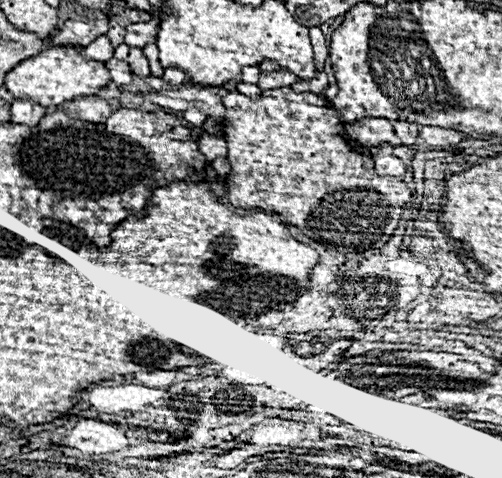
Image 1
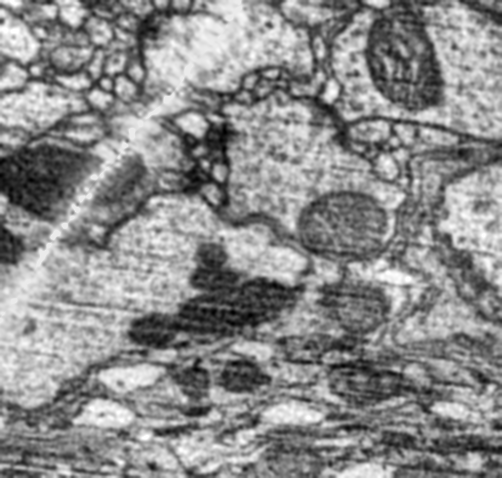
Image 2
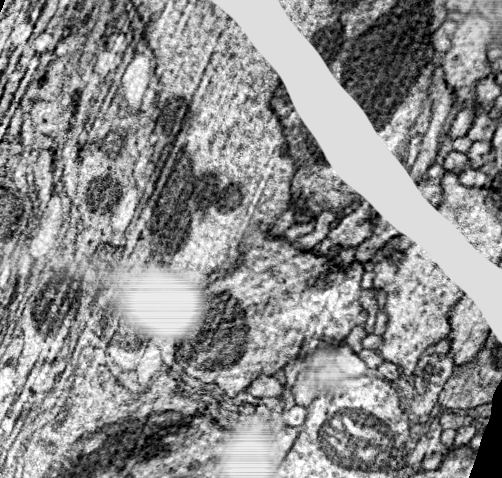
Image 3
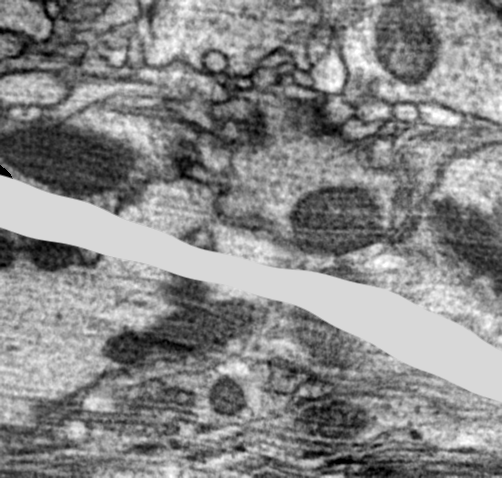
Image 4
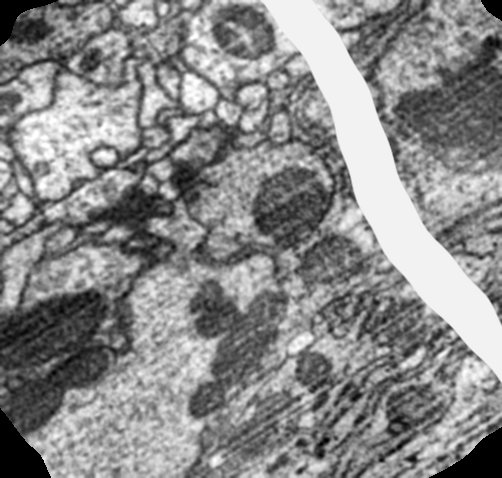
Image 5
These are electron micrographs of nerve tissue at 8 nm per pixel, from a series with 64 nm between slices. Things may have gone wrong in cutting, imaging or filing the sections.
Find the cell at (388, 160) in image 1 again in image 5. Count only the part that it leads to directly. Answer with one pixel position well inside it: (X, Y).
(282, 130)

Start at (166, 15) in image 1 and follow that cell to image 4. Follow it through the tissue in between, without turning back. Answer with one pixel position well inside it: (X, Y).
(191, 17)

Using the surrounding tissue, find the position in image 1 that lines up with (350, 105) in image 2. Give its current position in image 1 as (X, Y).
(350, 103)

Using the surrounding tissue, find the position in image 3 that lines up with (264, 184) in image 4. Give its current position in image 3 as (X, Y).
(265, 273)

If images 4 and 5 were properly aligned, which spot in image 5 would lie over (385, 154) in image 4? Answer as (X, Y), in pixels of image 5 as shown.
(289, 123)

